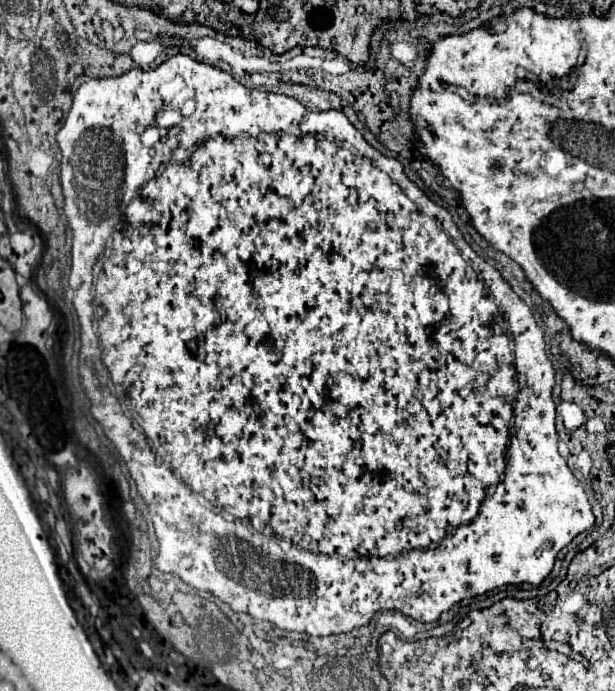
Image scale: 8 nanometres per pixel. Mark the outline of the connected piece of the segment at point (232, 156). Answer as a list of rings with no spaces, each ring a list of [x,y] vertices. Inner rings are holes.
[[[178,54],[178,56],[172,56],[172,58],[168,58],[168,62],[164,62],[164,64],[160,64],[160,66],[158,66],[158,68],[154,68],[154,70],[128,70],[128,72],[124,72],[124,74],[122,74],[122,76],[116,76],[116,78],[92,78],[92,80],[88,80],[88,82],[84,82],[84,84],[82,84],[82,86],[80,86],[80,88],[78,88],[78,90],[76,90],[76,92],[74,92],[74,104],[72,104],[72,108],[70,108],[70,114],[68,114],[68,118],[66,118],[66,122],[64,122],[64,126],[62,126],[62,128],[60,128],[60,130],[58,130],[58,134],[56,134],[56,140],[58,140],[58,146],[60,146],[60,150],[62,150],[62,172],[60,172],[60,182],[62,182],[62,190],[64,190],[64,198],[66,198],[66,206],[64,206],[64,212],[66,212],[66,218],[68,218],[68,224],[70,224],[70,228],[72,228],[72,252],[74,252],[74,272],[78,272],[78,276],[76,276],[76,274],[74,274],[74,276],[70,276],[70,278],[68,278],[68,282],[70,282],[70,288],[74,288],[74,284],[78,284],[78,292],[76,292],[76,296],[74,296],[74,300],[72,300],[72,304],[74,304],[74,308],[76,308],[76,312],[78,312],[78,316],[80,316],[80,318],[78,318],[78,320],[80,320],[80,330],[82,330],[82,334],[80,334],[80,342],[82,342],[82,346],[80,346],[80,376],[82,376],[82,386],[84,386],[84,390],[86,390],[86,394],[88,394],[88,396],[90,396],[90,400],[92,400],[92,416],[94,416],[94,418],[96,418],[96,420],[98,420],[98,422],[100,422],[100,426],[102,426],[102,430],[104,430],[104,434],[106,434],[106,438],[108,438],[108,440],[110,440],[110,442],[112,442],[112,444],[114,444],[114,448],[116,448],[116,450],[118,450],[118,452],[120,452],[120,456],[122,456],[122,458],[124,458],[124,462],[126,462],[126,466],[128,466],[128,472],[130,472],[130,476],[132,476],[132,480],[134,480],[134,482],[136,482],[136,486],[138,486],[138,492],[140,492],[140,496],[142,496],[142,498],[144,498],[144,502],[146,502],[146,506],[148,506],[148,512],[150,512],[150,518],[152,518],[152,524],[154,524],[154,532],[156,532],[156,538],[158,538],[158,556],[156,556],[156,568],[158,568],[158,570],[160,570],[160,572],[164,572],[164,574],[176,574],[176,576],[178,576],[178,578],[180,578],[180,580],[182,580],[182,582],[186,582],[186,584],[190,584],[190,586],[192,586],[192,588],[196,588],[196,590],[204,590],[204,592],[210,592],[210,594],[214,594],[214,596],[216,596],[216,598],[220,598],[220,600],[222,600],[222,602],[226,602],[226,604],[228,604],[228,606],[230,606],[230,610],[232,610],[232,612],[246,612],[246,614],[250,614],[250,616],[254,616],[254,618],[258,618],[258,620],[266,620],[266,622],[272,622],[272,624],[276,624],[276,626],[278,626],[278,628],[282,628],[282,630],[292,630],[292,632],[306,632],[306,634],[310,634],[310,636],[332,636],[332,634],[346,634],[346,632],[350,632],[350,630],[352,630],[352,628],[360,628],[360,626],[364,626],[364,624],[368,624],[368,622],[370,622],[370,620],[372,620],[372,618],[374,618],[374,614],[376,614],[376,612],[380,612],[380,610],[398,610],[398,612],[402,612],[402,614],[406,614],[406,616],[410,616],[410,618],[414,618],[414,620],[418,620],[418,622],[434,622],[434,620],[438,620],[438,616],[440,616],[440,614],[442,614],[442,612],[448,612],[448,610],[450,610],[450,608],[452,608],[452,606],[454,606],[454,604],[456,604],[456,602],[460,602],[460,600],[464,600],[464,598],[474,598],[474,596],[480,596],[480,594],[484,594],[484,592],[488,592],[488,590],[494,590],[494,588],[498,588],[498,586],[506,586],[506,584],[522,584],[522,582],[528,582],[528,584],[534,584],[534,586],[538,586],[538,584],[542,584],[542,580],[544,580],[544,578],[546,578],[546,576],[548,576],[548,574],[550,574],[550,572],[552,572],[552,566],[554,566],[554,560],[556,560],[556,554],[558,554],[558,552],[560,552],[560,550],[562,550],[562,548],[564,548],[564,546],[568,546],[568,544],[570,544],[570,542],[572,542],[572,538],[574,538],[574,536],[578,536],[578,534],[580,534],[580,532],[584,532],[584,530],[588,530],[588,528],[592,528],[592,526],[594,526],[594,514],[592,514],[592,506],[590,506],[590,502],[588,502],[588,496],[586,496],[586,492],[584,492],[584,488],[582,488],[582,482],[580,482],[580,480],[578,480],[578,478],[576,478],[576,476],[574,476],[574,474],[572,474],[572,472],[570,472],[570,468],[568,468],[568,466],[566,466],[566,460],[564,460],[564,458],[562,458],[562,456],[560,456],[560,452],[558,452],[558,434],[556,434],[556,405],[555,405],[555,403],[554,403],[554,402],[553,402],[553,399],[552,399],[552,396],[550,396],[550,394],[552,394],[552,388],[554,388],[554,368],[552,368],[552,362],[550,362],[550,360],[548,360],[548,356],[546,356],[546,344],[544,344],[544,330],[542,330],[542,328],[540,328],[540,326],[538,326],[538,324],[536,324],[536,320],[534,320],[534,316],[532,316],[532,312],[530,312],[530,308],[528,308],[528,306],[526,306],[526,304],[524,304],[524,302],[522,302],[522,300],[520,300],[520,298],[518,298],[518,296],[516,296],[516,294],[514,294],[514,290],[512,290],[512,288],[510,288],[510,284],[506,284],[506,282],[504,282],[504,280],[502,280],[502,278],[500,278],[500,274],[498,274],[498,272],[496,272],[496,270],[494,270],[494,268],[492,268],[492,266],[488,266],[488,264],[486,264],[486,262],[484,262],[484,260],[482,260],[482,258],[480,258],[480,257],[479,257],[479,256],[478,256],[478,254],[476,254],[476,252],[474,252],[474,250],[472,250],[472,248],[470,248],[470,246],[468,246],[468,242],[466,242],[466,240],[464,240],[464,236],[462,236],[462,234],[460,234],[460,230],[458,230],[458,227],[457,227],[457,225],[456,225],[456,224],[454,224],[454,220],[453,220],[453,218],[452,218],[452,216],[451,216],[451,214],[450,214],[450,213],[449,213],[449,212],[448,212],[448,211],[447,211],[447,210],[446,210],[446,209],[445,209],[445,208],[444,208],[444,210],[441,210],[441,207],[442,207],[442,206],[440,206],[440,205],[438,205],[438,204],[436,204],[436,203],[435,203],[435,202],[433,202],[433,201],[432,201],[432,200],[428,200],[428,198],[426,198],[426,196],[424,196],[424,194],[422,194],[422,192],[420,192],[420,188],[418,188],[418,186],[416,186],[416,184],[414,184],[414,182],[410,182],[410,180],[408,180],[408,178],[406,178],[406,174],[404,174],[404,168],[402,168],[402,164],[400,164],[400,162],[398,162],[398,160],[394,160],[394,158],[386,158],[386,156],[380,156],[380,152],[376,152],[376,150],[374,150],[374,148],[372,148],[372,146],[370,146],[370,144],[368,144],[368,142],[366,142],[366,140],[364,140],[364,138],[362,138],[362,134],[360,134],[360,132],[358,132],[358,130],[356,130],[356,128],[354,128],[354,126],[352,126],[352,124],[350,124],[350,120],[348,120],[348,118],[346,118],[346,116],[344,116],[344,112],[340,112],[340,110],[326,110],[326,112],[314,112],[314,110],[308,110],[308,108],[306,108],[306,106],[302,106],[302,104],[300,104],[300,102],[298,102],[298,100],[294,100],[294,98],[290,98],[290,96],[284,96],[284,94],[272,94],[272,92],[264,92],[264,90],[250,90],[250,88],[246,88],[246,86],[242,86],[242,84],[240,84],[240,82],[236,82],[236,80],[234,80],[234,78],[232,78],[232,76],[230,76],[230,74],[228,74],[228,72],[224,72],[224,70],[220,70],[220,68],[214,68],[214,66],[210,66],[210,64],[204,64],[204,62],[198,62],[198,60],[192,60],[192,58],[190,58],[190,56],[184,56],[184,54]],[[164,86],[166,86],[166,88],[170,88],[170,94],[174,94],[174,100],[172,100],[172,102],[170,102],[170,104],[168,104],[168,108],[180,108],[180,106],[182,106],[182,104],[184,104],[184,102],[188,102],[188,100],[192,100],[192,102],[194,102],[194,106],[196,106],[196,110],[194,110],[194,114],[190,114],[190,116],[188,116],[188,118],[184,118],[184,120],[182,120],[182,124],[180,124],[180,132],[158,132],[158,136],[160,136],[160,138],[158,138],[158,142],[154,142],[154,144],[152,144],[152,146],[148,146],[148,148],[146,148],[146,144],[144,144],[144,142],[142,142],[142,138],[144,138],[144,130],[146,130],[146,128],[148,128],[148,126],[150,126],[150,124],[154,124],[154,118],[156,118],[156,114],[158,114],[158,110],[162,110],[162,106],[164,106],[164,98],[162,98],[162,88],[164,88]],[[90,128],[110,128],[110,132],[114,132],[114,136],[118,136],[118,140],[122,140],[122,156],[126,156],[126,176],[122,176],[122,192],[126,192],[126,196],[78,196],[78,188],[74,188],[74,168],[70,168],[70,156],[74,156],[74,144],[78,144],[78,140],[82,140],[82,132],[90,132]],[[102,248],[104,248],[104,256],[102,256],[102,272],[100,272],[100,274],[98,274],[98,282],[96,282],[96,288],[94,288],[94,290],[96,290],[96,304],[98,304],[98,306],[100,306],[100,308],[102,308],[102,310],[104,310],[104,314],[102,314],[102,318],[100,318],[100,322],[98,322],[98,338],[100,338],[100,346],[98,346],[98,338],[96,338],[96,332],[94,332],[94,330],[96,330],[96,318],[94,318],[94,310],[92,310],[92,268],[94,268],[94,264],[96,264],[96,260],[98,260],[98,256],[100,256],[100,254],[102,254]],[[498,314],[501,314],[501,315],[502,315],[502,316],[503,316],[503,324],[504,324],[504,326],[505,326],[505,329],[506,329],[506,331],[507,331],[507,333],[508,333],[508,336],[509,336],[509,338],[510,338],[510,339],[511,339],[511,340],[512,340],[512,341],[511,341],[511,343],[512,343],[512,346],[513,346],[513,351],[514,351],[514,352],[515,352],[515,357],[516,357],[516,368],[514,368],[514,352],[512,352],[512,348],[510,348],[510,346],[508,346],[508,338],[506,338],[506,334],[504,334],[504,326],[502,326],[502,316],[498,316]],[[516,372],[518,372],[518,384],[520,384],[520,390],[518,390],[518,396],[516,396],[516,392],[514,392],[514,376],[516,376]],[[514,396],[516,396],[516,406],[514,406],[514,414],[516,414],[516,416],[514,416],[514,428],[512,428],[512,430],[510,430],[510,446],[508,446],[508,464],[506,464],[506,444],[508,444],[508,428],[510,428],[510,424],[508,424],[508,420],[506,420],[506,418],[504,418],[504,416],[512,416],[512,402],[514,402]],[[454,426],[458,426],[458,436],[456,436],[456,438],[458,438],[458,446],[452,446],[452,444],[450,444],[450,442],[452,442],[452,432],[454,432]],[[230,456],[240,456],[240,458],[234,458],[234,464],[238,464],[238,462],[236,462],[236,460],[242,460],[242,462],[254,462],[254,464],[252,464],[252,472],[250,472],[250,476],[246,476],[246,474],[248,474],[248,470],[244,470],[244,480],[252,480],[252,494],[254,494],[254,496],[250,496],[250,492],[238,492],[238,488],[230,488],[230,484],[226,484],[226,480],[222,480],[222,468],[226,468],[226,464],[230,464]],[[256,464],[258,464],[258,468],[260,468],[260,464],[262,464],[262,468],[264,468],[264,494],[258,494],[258,492],[260,492],[260,484],[256,484]],[[492,484],[494,484],[494,486],[496,486],[496,484],[498,484],[498,488],[496,488],[496,492],[494,492],[494,494],[492,494],[492,496],[490,496],[490,498],[486,498],[486,500],[484,500],[484,496],[486,496],[486,488],[488,488],[488,486],[492,486]],[[258,498],[270,498],[270,504],[264,504],[264,506],[262,506],[262,508],[260,508],[260,504],[262,504],[262,502],[260,502],[260,500],[258,500]],[[462,520],[466,520],[466,522],[468,522],[468,520],[470,520],[470,522],[468,522],[468,524],[466,524],[466,526],[462,526],[462,528],[458,528],[458,526],[460,526],[460,524],[462,524]]]

